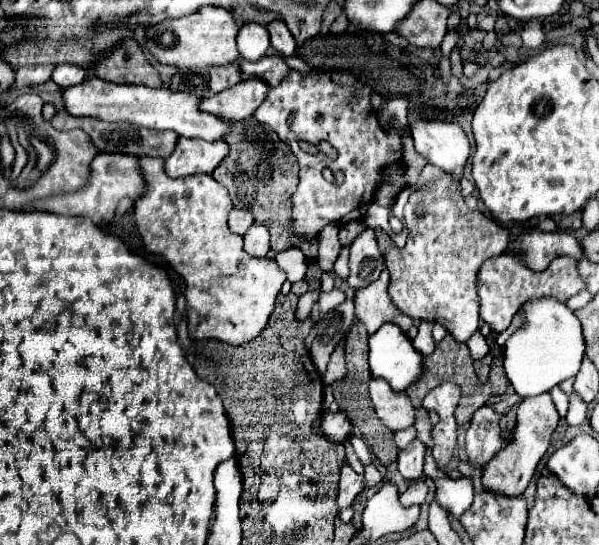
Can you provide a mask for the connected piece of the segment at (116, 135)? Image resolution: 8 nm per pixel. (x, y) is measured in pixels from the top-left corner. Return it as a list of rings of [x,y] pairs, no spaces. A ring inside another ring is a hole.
[[[64,110],[56,112],[56,116],[52,118],[52,124],[58,130],[64,130],[64,128],[82,128],[82,130],[86,130],[86,134],[98,146],[98,150],[120,150],[120,152],[134,154],[134,156],[160,156],[160,158],[168,158],[168,154],[172,154],[172,150],[176,146],[176,140],[178,140],[178,134],[174,134],[174,132],[148,130],[148,128],[140,128],[140,126],[126,124],[126,122],[102,122],[98,118],[72,118]]]

